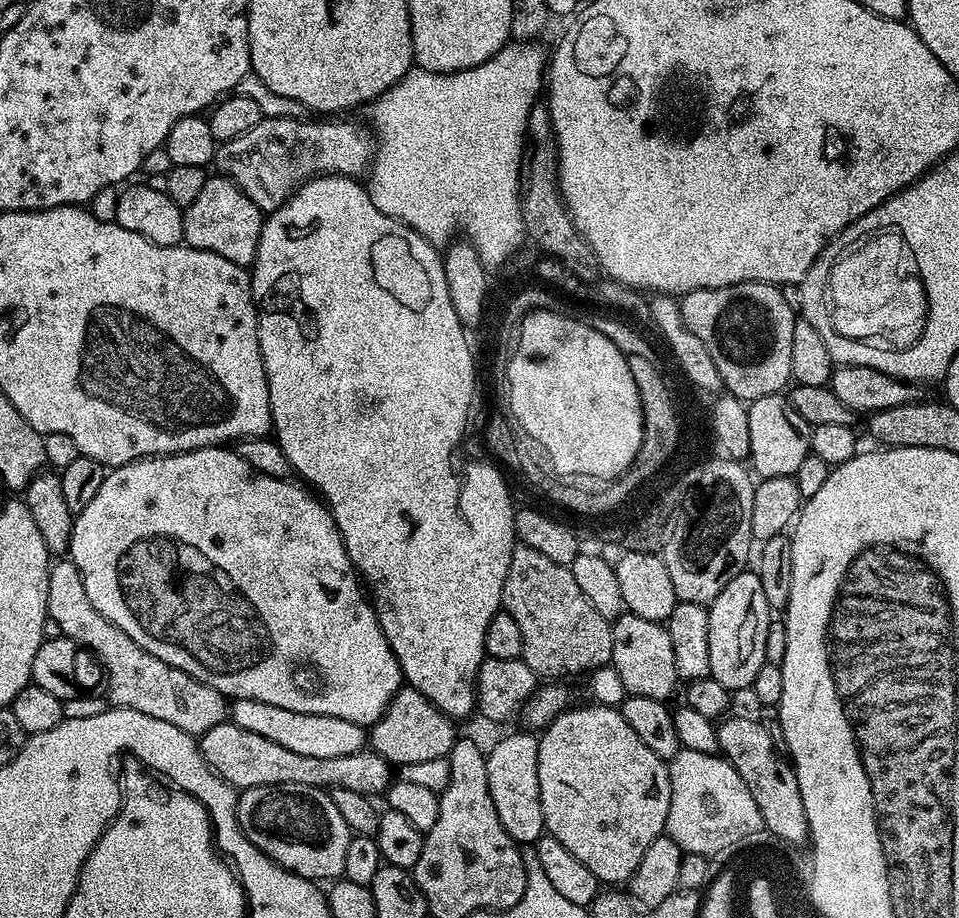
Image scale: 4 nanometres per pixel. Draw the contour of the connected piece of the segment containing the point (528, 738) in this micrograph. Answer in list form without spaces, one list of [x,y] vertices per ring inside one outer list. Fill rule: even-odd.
[[[523,731],[512,732],[509,736],[502,737],[492,749],[490,747],[487,749],[486,778],[488,779],[490,798],[494,800],[494,810],[498,812],[498,822],[502,822],[506,834],[510,834],[510,838],[521,846],[527,846],[527,844],[532,846],[546,832],[540,791],[538,790],[538,746],[540,741],[531,731]]]

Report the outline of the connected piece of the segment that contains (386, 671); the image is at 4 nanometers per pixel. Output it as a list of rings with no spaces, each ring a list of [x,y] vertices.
[[[228,446],[177,452],[174,456],[149,456],[146,460],[123,464],[105,475],[102,487],[86,505],[86,510],[75,513],[72,541],[68,547],[70,559],[82,574],[90,606],[94,606],[102,618],[114,622],[118,630],[134,638],[134,642],[138,642],[142,650],[154,654],[154,658],[162,658],[162,662],[181,668],[186,674],[221,692],[225,698],[270,702],[270,706],[282,706],[282,710],[346,718],[346,722],[361,726],[377,724],[402,686],[400,663],[390,650],[390,642],[386,642],[386,636],[382,634],[376,610],[362,587],[356,567],[350,562],[350,554],[346,554],[342,534],[338,534],[332,513],[307,487],[292,483],[291,479],[270,478],[254,470],[254,466],[242,462],[236,451]]]

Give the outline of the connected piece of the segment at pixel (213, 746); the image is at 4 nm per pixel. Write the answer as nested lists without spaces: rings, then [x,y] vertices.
[[[231,722],[206,730],[198,737],[198,743],[202,758],[237,790],[254,786],[314,786],[325,790],[358,790],[358,794],[372,798],[375,792],[387,793],[394,779],[393,765],[374,751],[355,752],[342,758],[310,758],[295,750],[286,750],[286,746],[278,746],[278,742],[270,742],[270,738],[262,738],[262,734],[242,730],[242,726]]]

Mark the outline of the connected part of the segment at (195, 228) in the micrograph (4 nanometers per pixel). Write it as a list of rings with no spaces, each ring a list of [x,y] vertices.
[[[209,175],[206,186],[202,186],[198,198],[194,198],[194,202],[190,202],[190,206],[183,209],[183,214],[183,243],[189,248],[210,250],[210,254],[222,254],[222,258],[243,268],[248,268],[254,262],[258,238],[262,234],[266,216],[227,176]]]

